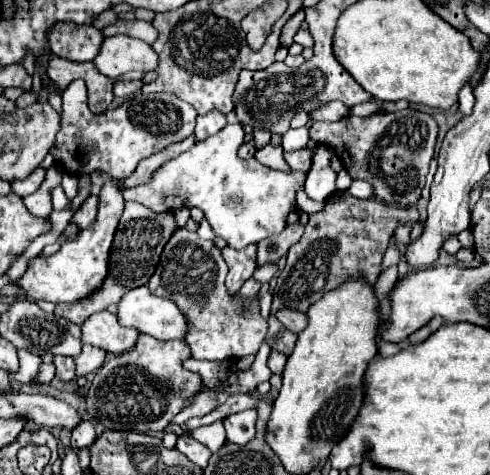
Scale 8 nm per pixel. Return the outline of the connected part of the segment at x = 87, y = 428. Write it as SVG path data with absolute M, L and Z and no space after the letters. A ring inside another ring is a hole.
M83 421L77 429L71 433L71 447L73 449L87 449L95 441L95 429L89 421Z

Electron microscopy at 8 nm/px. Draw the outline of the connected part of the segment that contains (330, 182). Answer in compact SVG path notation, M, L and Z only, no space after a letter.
M315 145L313 163L307 173L305 193L319 203L325 203L335 191L335 177L337 173L331 167L331 149L327 145Z

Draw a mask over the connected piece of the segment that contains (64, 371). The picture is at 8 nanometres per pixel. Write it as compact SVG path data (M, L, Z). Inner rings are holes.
M57 355L55 357L55 367L57 367L57 377L61 381L71 381L75 377L75 361L73 357L63 357L63 355Z

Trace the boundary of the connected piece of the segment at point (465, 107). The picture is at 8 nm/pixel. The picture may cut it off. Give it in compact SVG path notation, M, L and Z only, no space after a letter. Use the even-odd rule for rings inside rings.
M465 85L459 93L459 111L461 111L461 119L467 117L473 109L473 89L471 85Z

